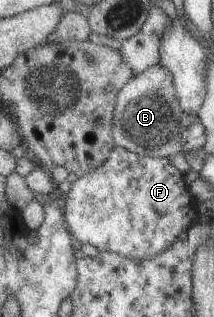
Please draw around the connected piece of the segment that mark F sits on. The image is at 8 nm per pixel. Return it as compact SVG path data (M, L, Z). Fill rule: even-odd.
M115 145L114 148L106 154L106 159L100 164L100 166L96 166L94 170L88 170L86 174L78 176L78 178L72 182L72 187L64 198L63 218L64 223L66 224L66 229L79 243L89 244L98 250L98 252L106 251L116 253L118 256L122 256L122 258L128 258L136 261L142 260L142 258L152 258L152 256L156 256L156 254L164 252L168 246L171 246L177 240L177 236L182 231L188 230L192 224L198 222L197 203L190 194L189 188L186 186L182 175L183 174L178 172L178 170L172 166L168 158L139 156L138 154L129 152L120 146Z

